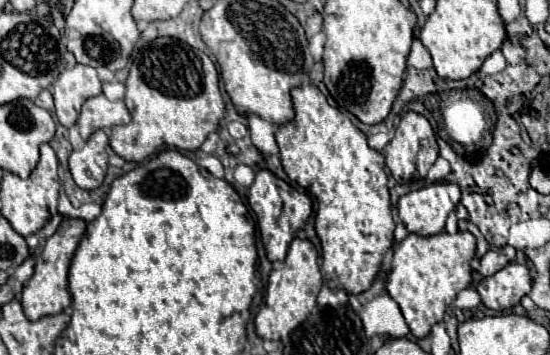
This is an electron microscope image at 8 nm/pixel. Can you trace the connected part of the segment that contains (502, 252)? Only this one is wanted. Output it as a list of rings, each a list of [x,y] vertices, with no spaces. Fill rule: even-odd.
[[[504,245],[500,249],[490,249],[482,261],[480,261],[480,273],[486,277],[486,275],[494,275],[496,271],[500,271],[502,267],[506,267],[508,263],[516,261],[516,249],[510,247],[510,245]]]

